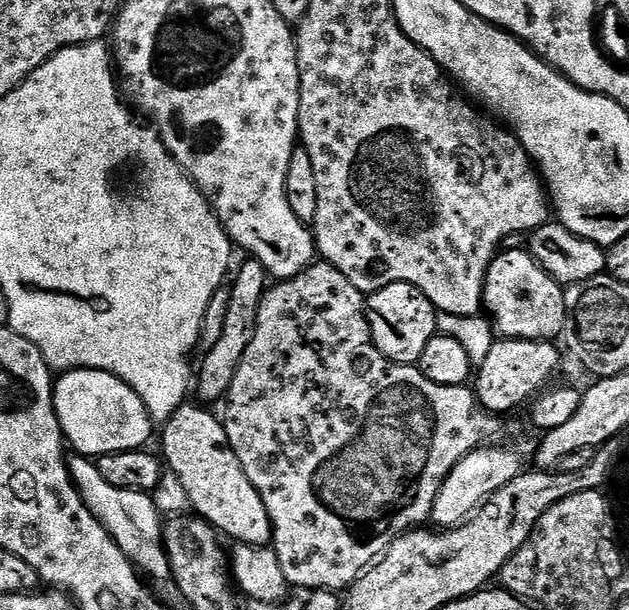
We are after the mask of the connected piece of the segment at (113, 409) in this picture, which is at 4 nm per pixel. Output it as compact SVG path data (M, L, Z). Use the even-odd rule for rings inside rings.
M66 370L56 379L53 387L53 403L61 433L65 435L68 445L73 446L78 455L100 456L118 454L128 450L139 450L146 445L149 437L154 437L155 423L150 418L143 400L123 380L102 370Z

